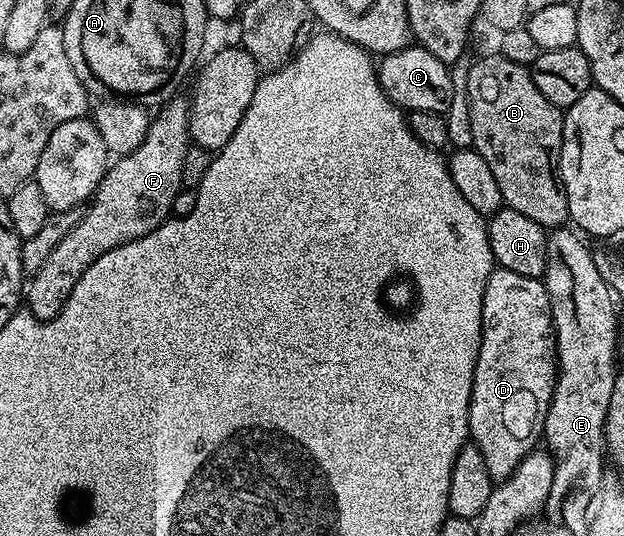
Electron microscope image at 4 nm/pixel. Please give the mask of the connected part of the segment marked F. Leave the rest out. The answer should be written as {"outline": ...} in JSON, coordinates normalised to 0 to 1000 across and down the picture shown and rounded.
{"outline":[[[274,187],[264,192],[255,203],[260,207],[253,215],[250,211],[245,215],[224,276],[218,276],[208,287],[194,289],[188,299],[175,304],[170,326],[151,353],[151,366],[136,386],[131,410],[122,418],[122,425],[115,425],[115,433],[109,433],[109,440],[103,440],[103,448],[96,448],[96,455],[90,455],[90,463],[83,463],[83,472],[77,476],[77,485],[71,485],[64,507],[53,511],[40,528],[38,571],[50,586],[69,597],[87,593],[96,582],[96,575],[103,575],[115,537],[125,528],[127,515],[147,491],[160,485],[167,470],[192,455],[205,455],[224,440],[237,440],[237,433],[248,429],[277,394],[285,356],[295,347],[292,315],[298,310],[298,271],[303,274],[308,265],[300,192],[285,188]]]}

